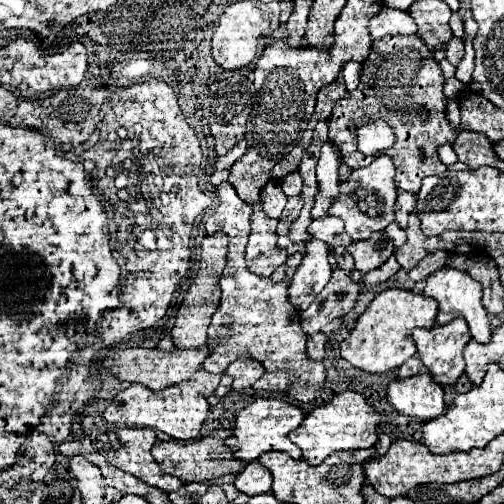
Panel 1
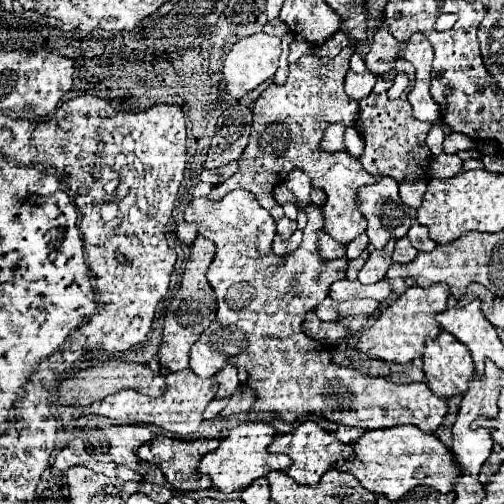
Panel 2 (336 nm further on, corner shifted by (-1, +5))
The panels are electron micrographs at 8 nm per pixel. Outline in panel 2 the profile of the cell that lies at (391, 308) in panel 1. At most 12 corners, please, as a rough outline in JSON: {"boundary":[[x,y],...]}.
{"boundary":[[449,285],[409,287],[355,349],[411,363],[439,335]]}

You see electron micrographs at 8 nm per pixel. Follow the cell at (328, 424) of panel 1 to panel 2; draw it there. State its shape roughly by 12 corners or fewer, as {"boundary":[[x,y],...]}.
{"boundary":[[315,421],[275,435],[271,453],[287,453],[287,475],[319,483],[353,445]]}

